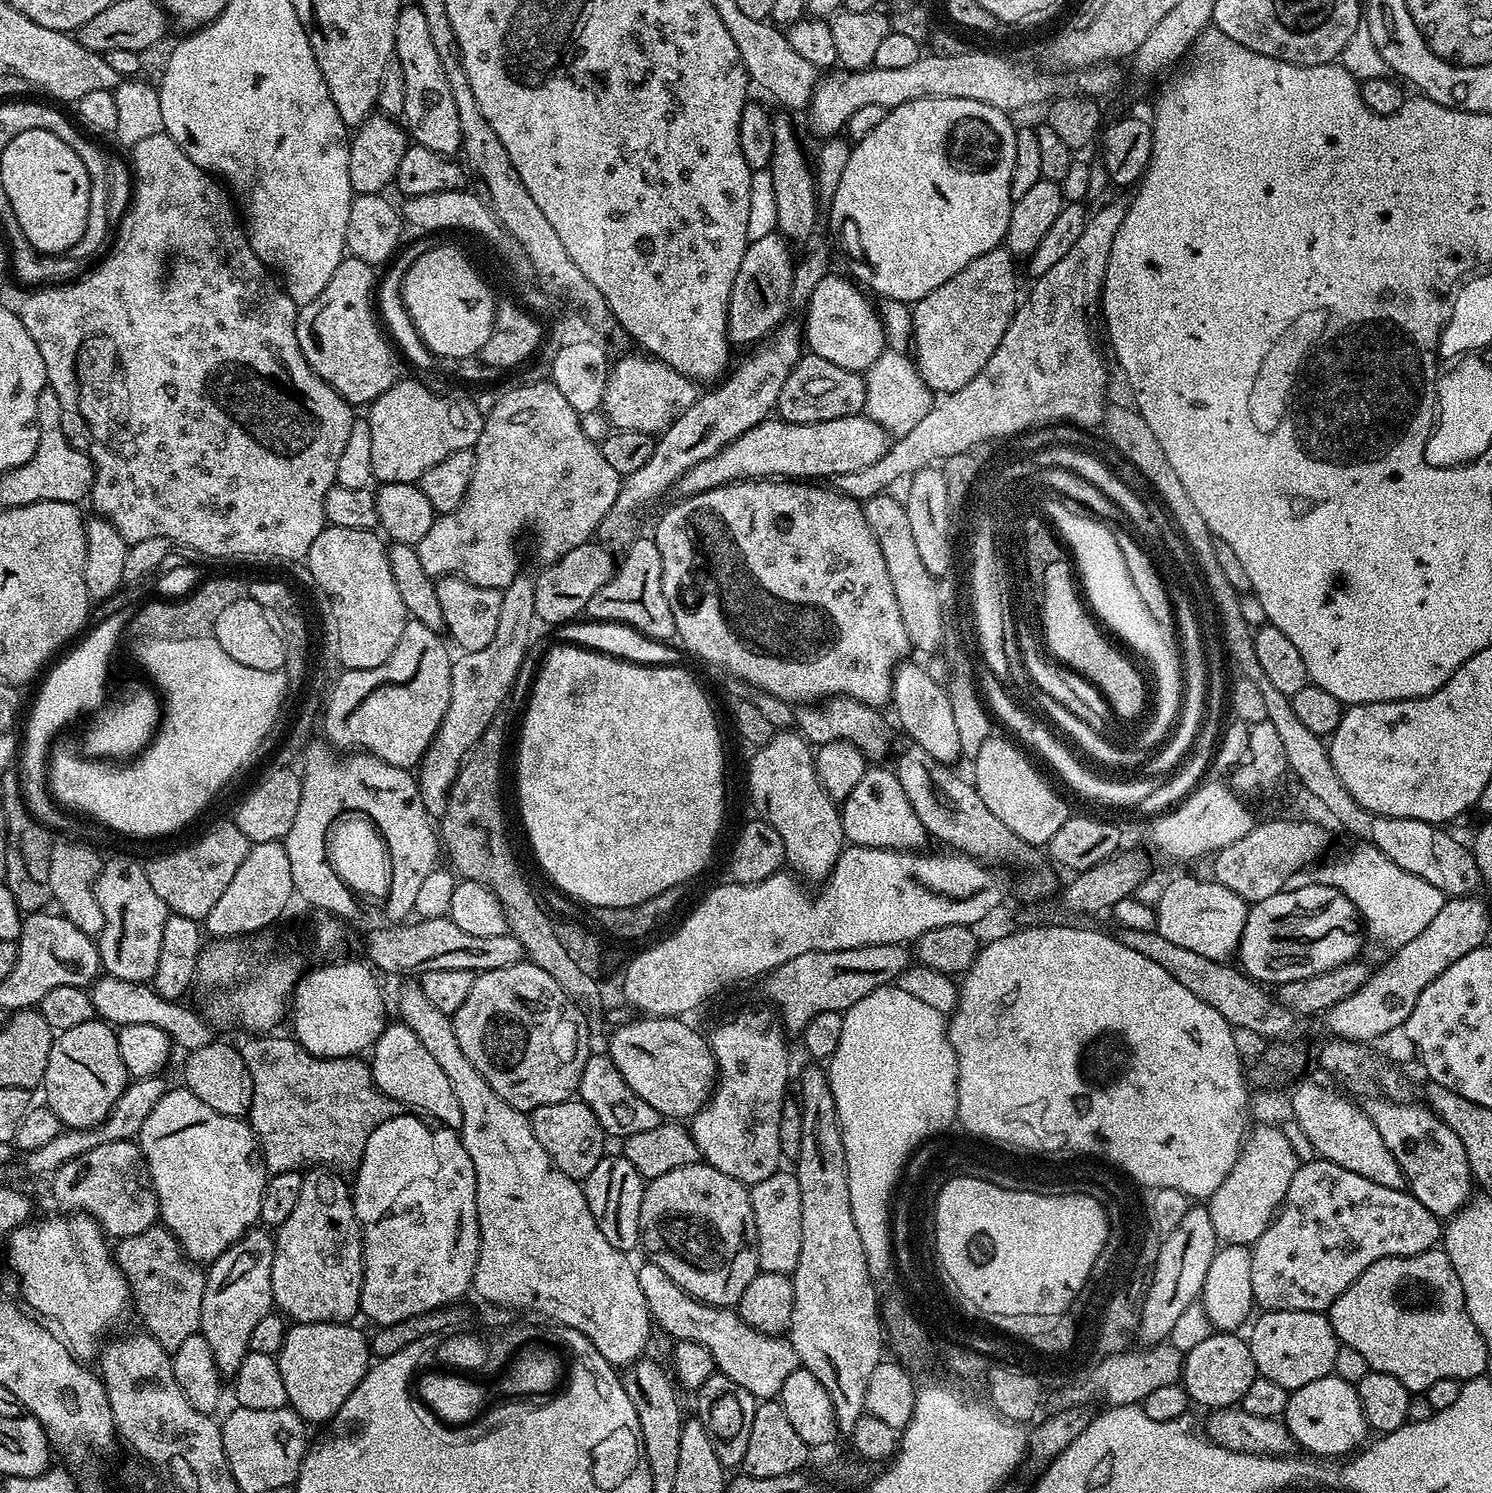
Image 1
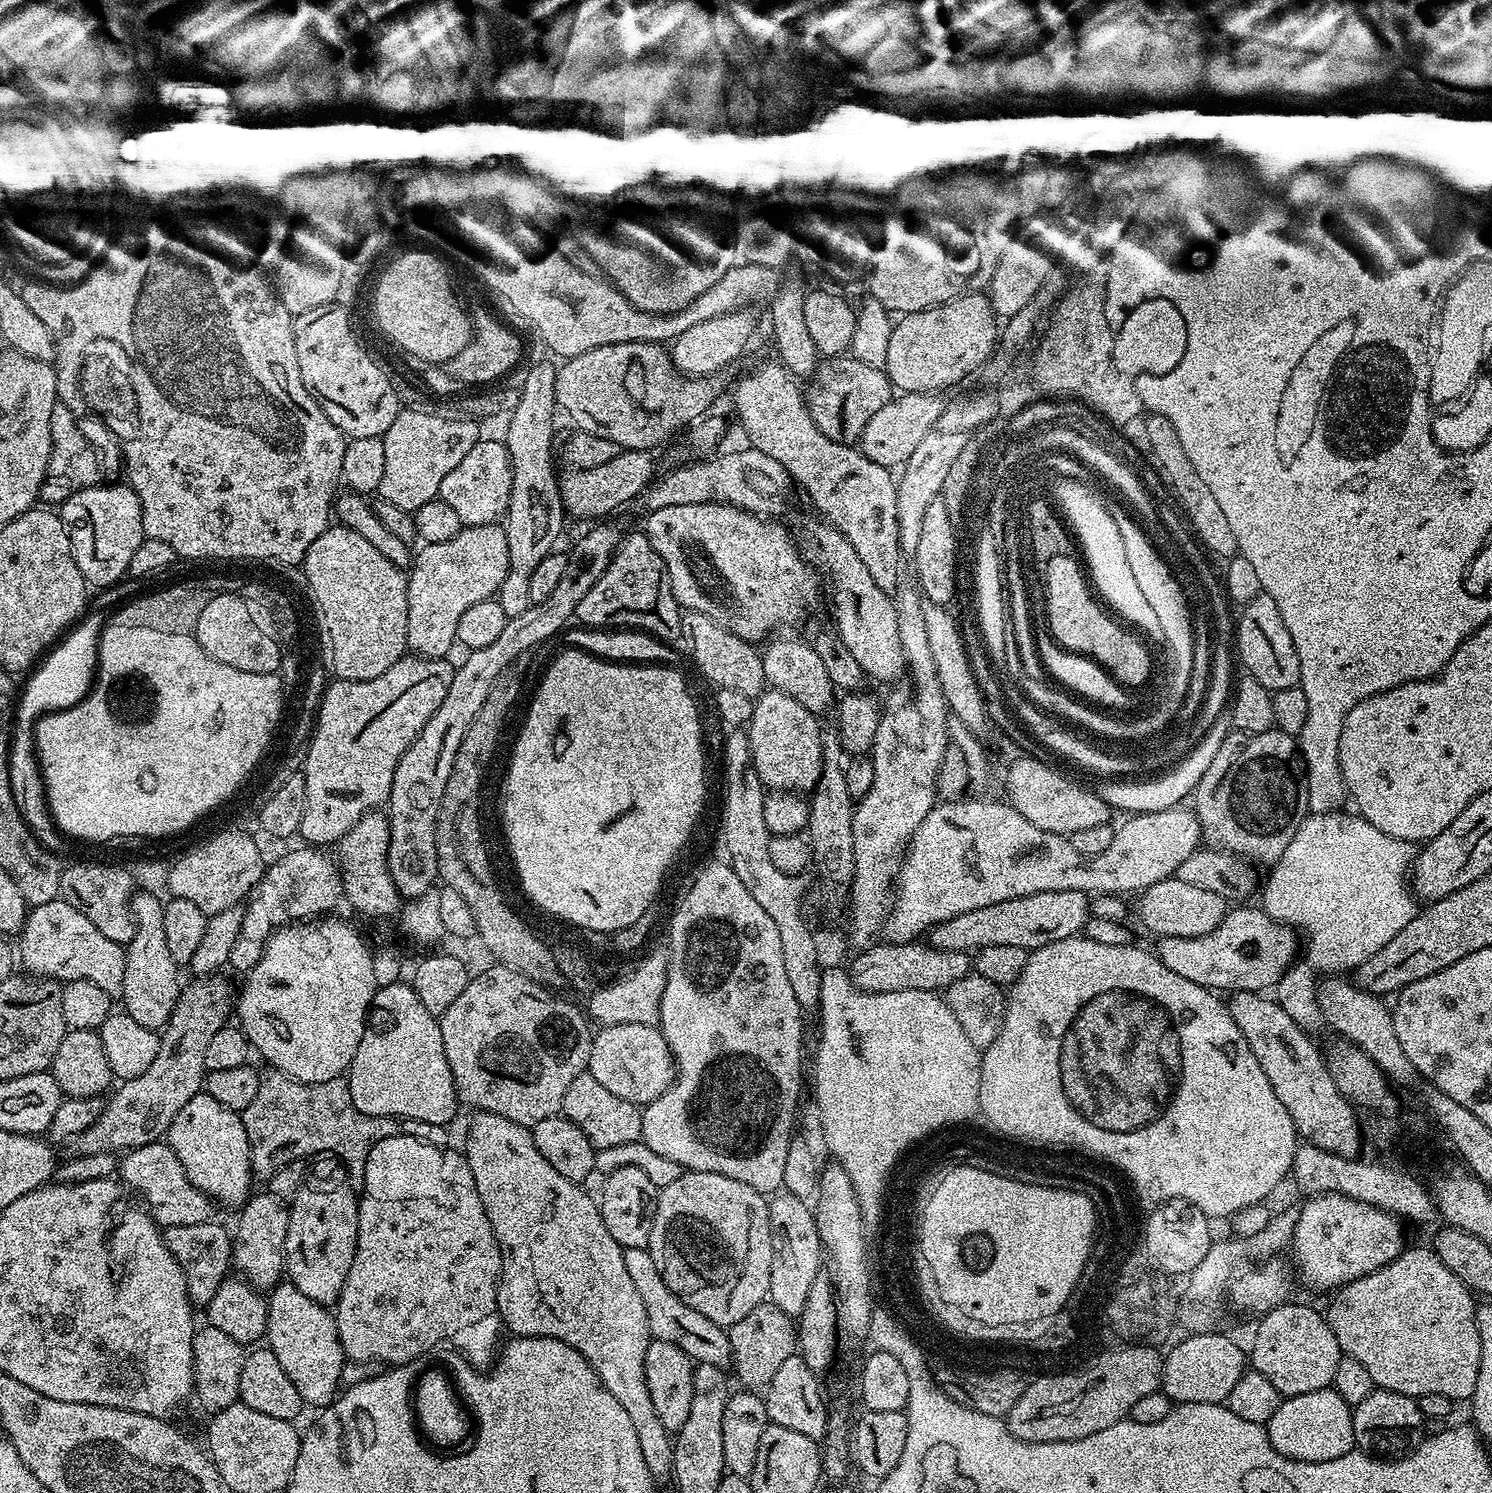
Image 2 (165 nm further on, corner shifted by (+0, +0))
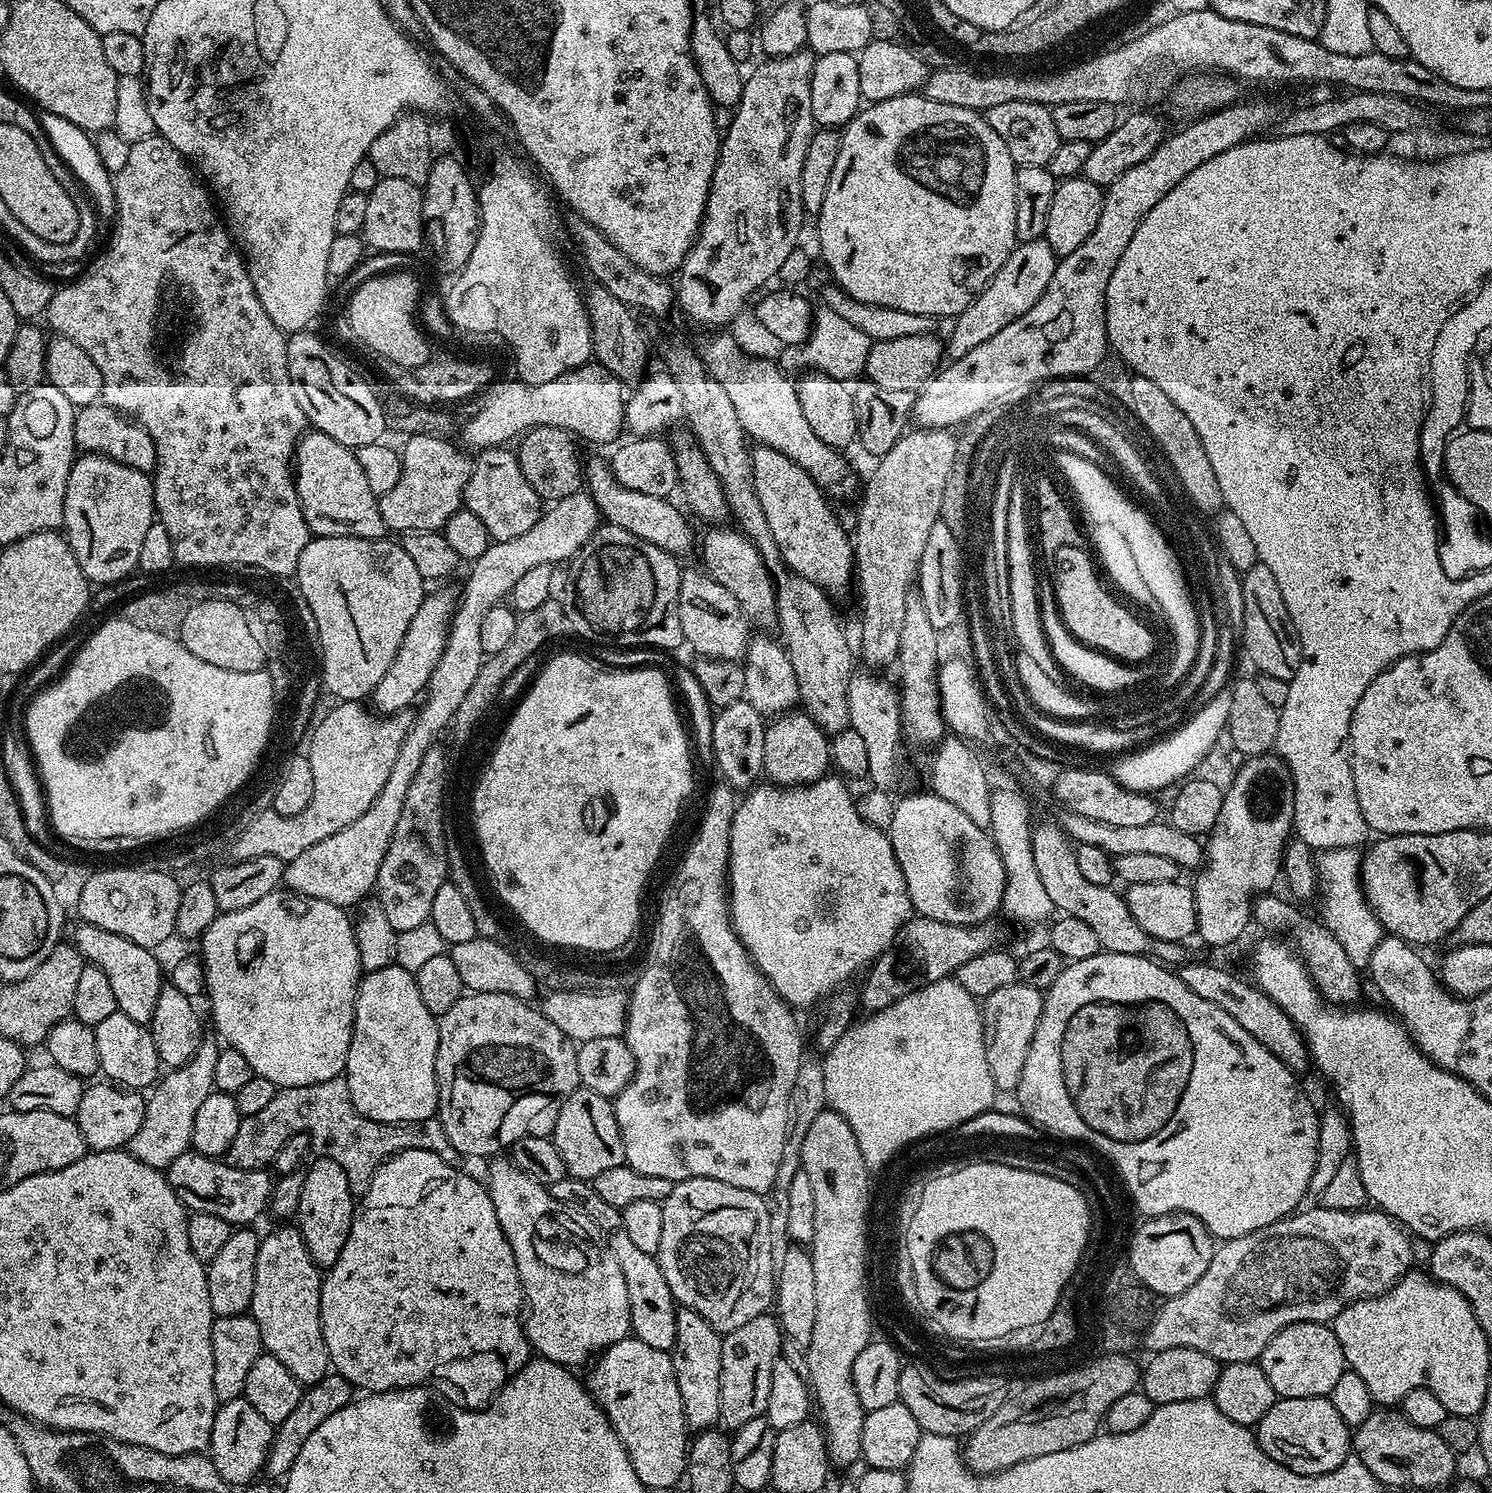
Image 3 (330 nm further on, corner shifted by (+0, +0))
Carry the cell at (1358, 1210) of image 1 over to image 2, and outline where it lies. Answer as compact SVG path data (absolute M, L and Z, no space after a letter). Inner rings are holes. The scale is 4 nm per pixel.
M1336 1192L1309 1195L1304 1202L1290 1241L1290 1264L1295 1279L1316 1292L1342 1288L1397 1260L1406 1247L1401 1218L1386 1209Z

